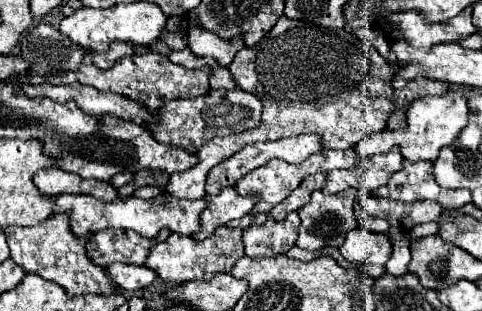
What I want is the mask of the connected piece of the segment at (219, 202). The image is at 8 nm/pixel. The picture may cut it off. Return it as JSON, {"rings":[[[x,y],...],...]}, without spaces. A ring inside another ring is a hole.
{"rings":[[[226,188],[218,196],[208,200],[206,210],[202,212],[202,230],[196,234],[198,240],[208,238],[218,226],[228,224],[234,218],[242,218],[252,212],[256,204],[256,196],[240,196],[236,188]]]}

